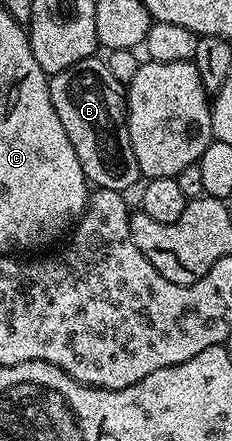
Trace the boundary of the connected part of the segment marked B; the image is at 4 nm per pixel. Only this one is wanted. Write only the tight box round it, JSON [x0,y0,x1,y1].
[49,55,142,194]

